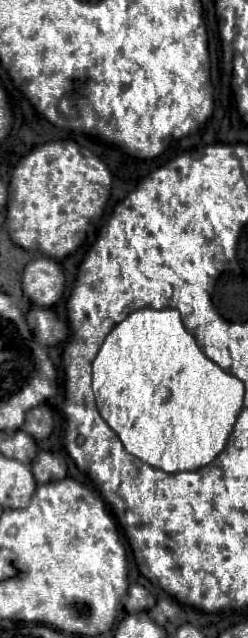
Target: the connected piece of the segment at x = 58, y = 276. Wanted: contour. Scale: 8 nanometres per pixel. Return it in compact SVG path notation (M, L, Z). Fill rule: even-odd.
M40 257L26 265L22 275L24 295L38 307L52 307L64 293L64 273L54 259Z

